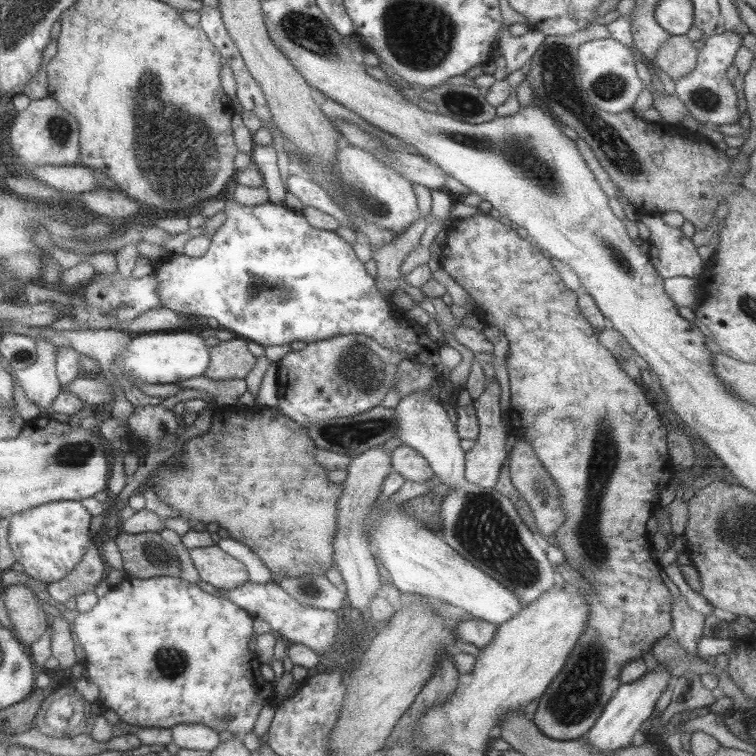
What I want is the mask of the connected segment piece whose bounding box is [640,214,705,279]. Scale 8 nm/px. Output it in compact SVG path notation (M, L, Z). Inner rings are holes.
M660 214L642 216L640 221L651 232L647 255L662 278L701 278L705 262L698 255L697 246L691 238L684 236L680 228L668 226Z

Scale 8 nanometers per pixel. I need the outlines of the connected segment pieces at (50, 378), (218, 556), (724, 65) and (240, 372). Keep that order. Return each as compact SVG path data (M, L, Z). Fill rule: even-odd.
M38 339L37 359L34 364L25 370L16 371L14 376L18 378L26 398L38 406L38 410L47 410L48 416L52 415L52 402L62 392L61 384L57 378L57 346L52 341Z
M217 544L204 548L193 548L189 553L194 566L201 576L201 580L212 584L212 586L216 586L216 588L223 592L242 586L249 581L246 565L237 558L230 556L227 552L224 552Z
M734 31L710 36L705 40L704 48L699 50L696 68L675 81L674 97L678 97L688 107L697 121L720 126L720 124L735 124L739 120L738 94L733 81L728 79L726 70L732 66L736 52L743 46L742 40L742 36Z
M237 336L210 348L210 364L204 376L216 380L244 379L256 367L257 356L248 348L247 339Z

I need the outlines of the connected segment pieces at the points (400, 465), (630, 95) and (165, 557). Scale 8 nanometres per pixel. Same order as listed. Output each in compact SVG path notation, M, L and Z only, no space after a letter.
M402 445L393 452L391 468L401 474L405 480L414 482L428 481L434 476L426 458L407 445Z
M612 38L592 40L580 46L577 64L580 69L579 86L588 93L590 100L610 114L632 110L636 99L645 89L638 77L632 51Z
M120 531L114 541L121 552L127 578L180 577L182 570L176 548L159 532L128 534Z

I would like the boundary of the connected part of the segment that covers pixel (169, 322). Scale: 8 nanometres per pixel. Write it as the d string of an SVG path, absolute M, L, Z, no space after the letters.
M152 307L146 312L140 313L126 326L126 330L133 334L142 335L144 332L156 332L156 330L168 330L168 328L182 328L186 320L166 307Z

